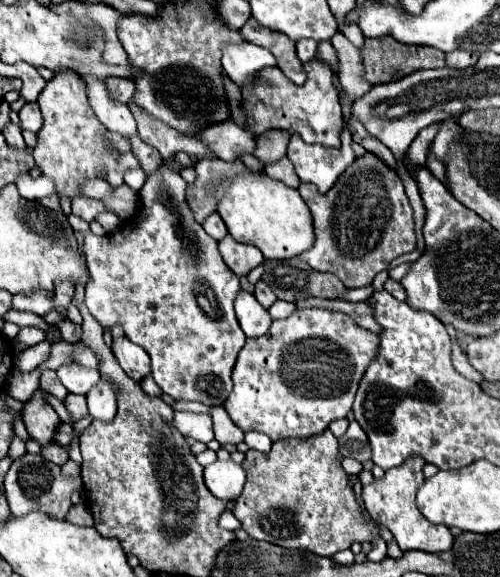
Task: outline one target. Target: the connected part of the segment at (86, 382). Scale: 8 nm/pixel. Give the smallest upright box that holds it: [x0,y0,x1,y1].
[56,363,100,395]

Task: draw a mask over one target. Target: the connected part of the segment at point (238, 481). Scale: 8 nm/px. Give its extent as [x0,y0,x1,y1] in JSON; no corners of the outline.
[204,459,246,501]

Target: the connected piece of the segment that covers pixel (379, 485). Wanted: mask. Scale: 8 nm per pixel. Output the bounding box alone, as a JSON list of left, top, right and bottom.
[362,456,454,553]

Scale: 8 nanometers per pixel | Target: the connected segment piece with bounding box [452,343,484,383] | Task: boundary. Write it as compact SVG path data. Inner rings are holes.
M452 343L452 363L454 363L456 371L458 371L460 375L464 375L466 379L472 379L472 381L476 381L476 383L484 381L484 377L468 363L468 359L466 359L466 355L464 355L464 351L460 349L458 343Z

